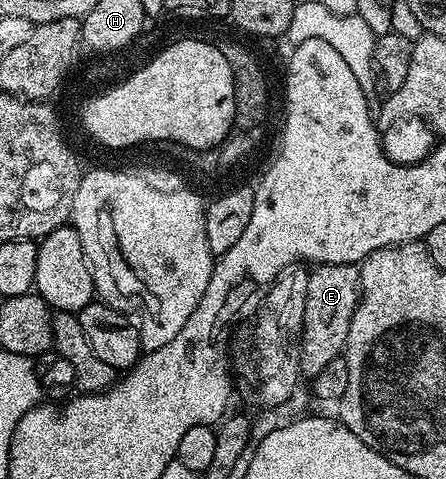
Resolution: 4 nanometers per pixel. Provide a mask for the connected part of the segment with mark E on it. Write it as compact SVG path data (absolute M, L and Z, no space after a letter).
M321 264L307 280L307 308L301 333L301 373L311 380L345 349L347 332L361 298L361 271L356 265Z

